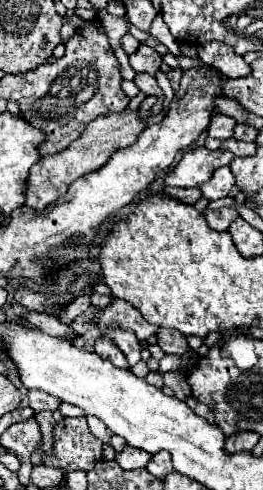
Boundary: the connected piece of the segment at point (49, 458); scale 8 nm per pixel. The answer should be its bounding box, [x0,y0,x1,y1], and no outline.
[42,417,102,473]

